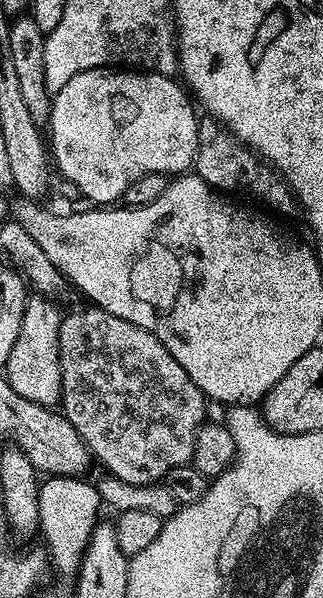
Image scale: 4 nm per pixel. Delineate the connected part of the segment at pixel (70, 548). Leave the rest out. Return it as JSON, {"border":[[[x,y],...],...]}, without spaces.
{"border":[[[54,475],[46,478],[39,489],[40,538],[45,538],[47,559],[61,575],[76,576],[81,558],[97,528],[101,511],[101,495],[88,483],[88,478]]]}

